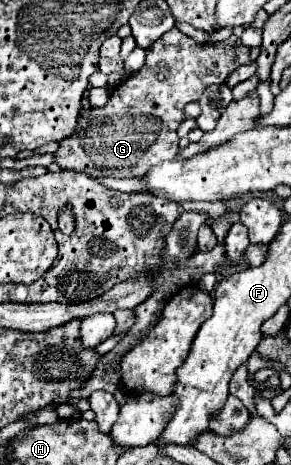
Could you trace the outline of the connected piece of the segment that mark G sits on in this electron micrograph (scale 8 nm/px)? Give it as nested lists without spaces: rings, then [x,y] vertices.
[[[178,29],[164,33],[164,37],[160,37],[152,49],[146,49],[146,65],[112,89],[106,107],[82,111],[76,133],[60,143],[60,149],[56,151],[56,163],[62,169],[84,171],[86,175],[94,177],[142,177],[152,165],[178,155],[176,129],[184,121],[184,105],[198,101],[208,85],[224,83],[234,69],[246,63],[250,63],[250,49],[234,34],[224,41],[198,45]]]

